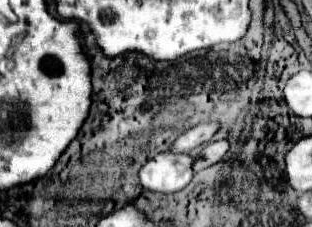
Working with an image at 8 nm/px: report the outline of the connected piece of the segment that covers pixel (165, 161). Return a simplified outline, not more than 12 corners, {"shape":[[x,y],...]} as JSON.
{"shape":[[161,152],[139,172],[153,192],[179,192],[193,180],[195,156]]}

